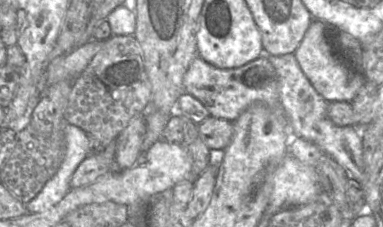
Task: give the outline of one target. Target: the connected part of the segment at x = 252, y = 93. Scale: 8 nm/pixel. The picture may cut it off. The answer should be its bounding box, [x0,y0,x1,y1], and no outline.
[183,56,280,122]

